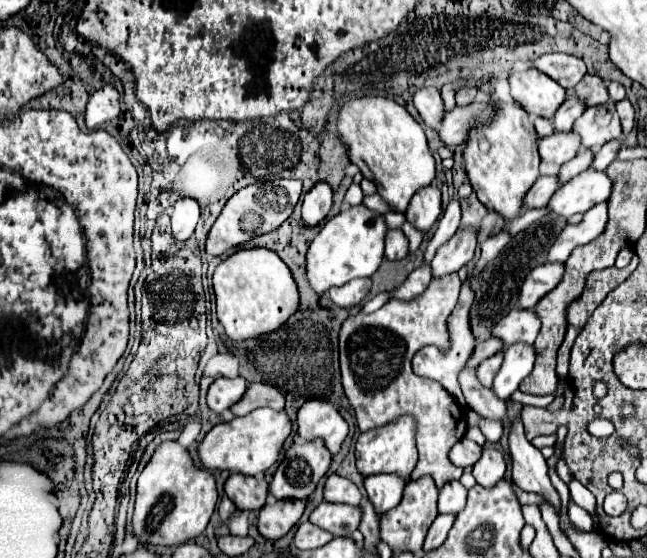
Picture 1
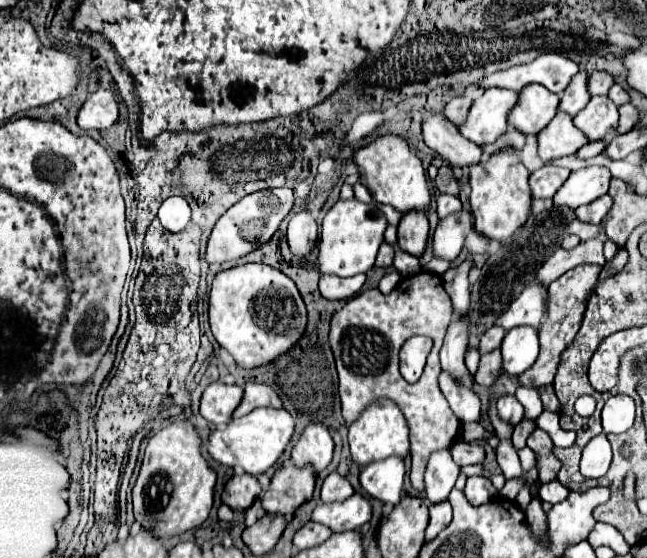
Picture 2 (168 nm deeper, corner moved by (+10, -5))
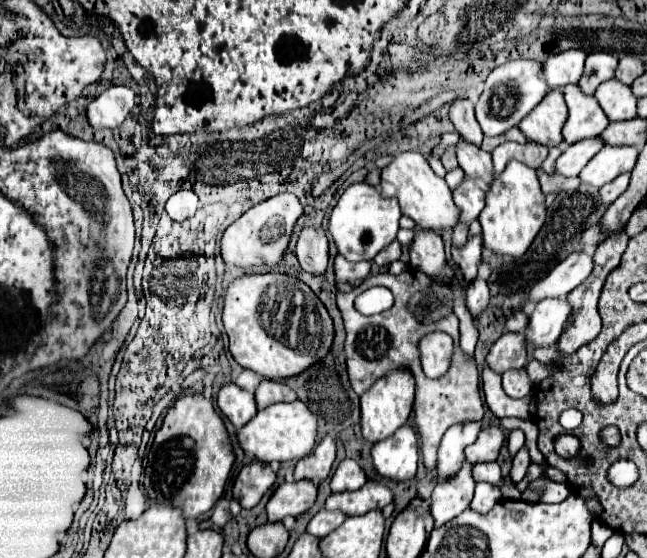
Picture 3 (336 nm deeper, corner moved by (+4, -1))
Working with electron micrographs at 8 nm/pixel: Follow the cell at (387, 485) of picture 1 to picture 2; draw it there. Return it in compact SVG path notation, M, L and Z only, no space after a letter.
M393 457L383 459L381 463L371 463L369 467L361 469L359 481L367 495L381 501L383 505L395 505L403 493L403 477L405 477L403 459Z

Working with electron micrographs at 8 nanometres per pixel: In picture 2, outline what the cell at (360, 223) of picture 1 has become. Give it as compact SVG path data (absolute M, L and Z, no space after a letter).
M357 199L337 201L321 223L321 235L317 241L317 271L321 275L337 277L353 277L359 273L367 273L375 263L379 245L383 243L385 227L387 219L375 203L365 205Z

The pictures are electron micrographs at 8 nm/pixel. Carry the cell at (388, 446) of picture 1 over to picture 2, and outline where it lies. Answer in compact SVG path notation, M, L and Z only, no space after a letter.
M381 399L381 403L373 403L361 413L361 419L349 425L349 445L353 463L357 463L359 467L367 467L369 463L383 461L391 455L405 459L409 453L409 425L395 403L389 403L389 399Z

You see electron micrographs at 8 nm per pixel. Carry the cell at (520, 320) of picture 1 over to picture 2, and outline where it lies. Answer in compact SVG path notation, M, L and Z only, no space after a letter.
M529 285L523 293L511 303L511 307L495 321L495 325L511 331L515 327L539 327L545 319L545 299L547 289L541 285Z

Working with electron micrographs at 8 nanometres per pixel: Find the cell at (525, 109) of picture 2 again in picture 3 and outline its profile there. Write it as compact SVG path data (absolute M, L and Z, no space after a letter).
M549 91L547 99L519 123L519 129L529 141L541 143L545 147L557 147L563 143L561 129L567 121L567 105L563 99L563 93Z

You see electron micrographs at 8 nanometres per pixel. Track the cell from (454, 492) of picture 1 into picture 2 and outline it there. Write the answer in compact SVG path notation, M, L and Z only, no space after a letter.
M451 447L445 451L433 453L429 459L429 465L425 471L425 491L431 503L445 501L459 475L459 465L453 463L453 459L449 457L449 451Z

